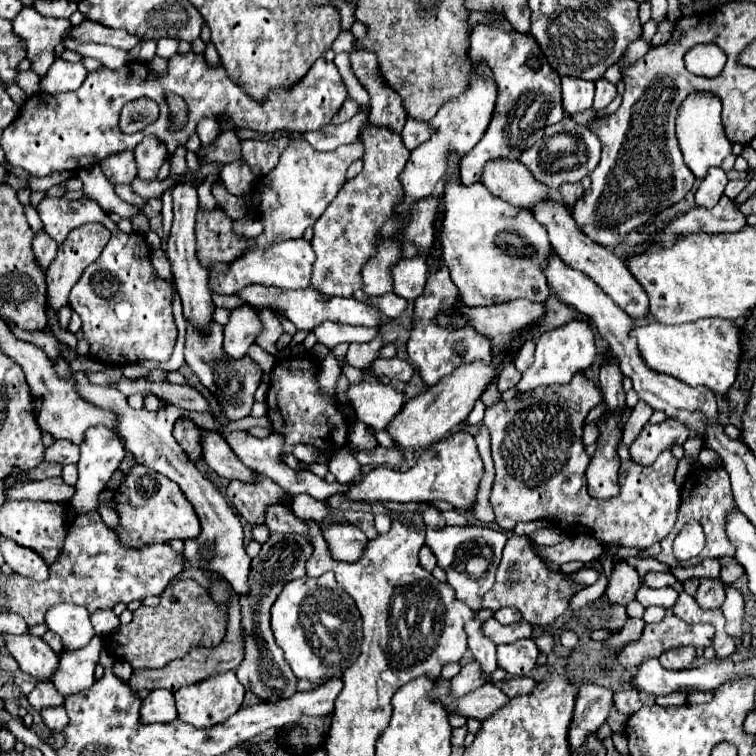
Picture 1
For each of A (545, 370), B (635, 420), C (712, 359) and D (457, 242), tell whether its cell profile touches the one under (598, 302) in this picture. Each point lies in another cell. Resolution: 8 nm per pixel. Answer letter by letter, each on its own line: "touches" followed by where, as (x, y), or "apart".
A: touches (591, 326)
B: touches (648, 404)
C: touches (665, 373)
D: touches (544, 270)

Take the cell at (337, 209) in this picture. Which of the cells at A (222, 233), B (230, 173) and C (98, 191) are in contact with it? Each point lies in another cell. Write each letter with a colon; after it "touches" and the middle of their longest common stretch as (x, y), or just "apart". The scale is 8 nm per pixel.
A: apart
B: apart
C: apart

